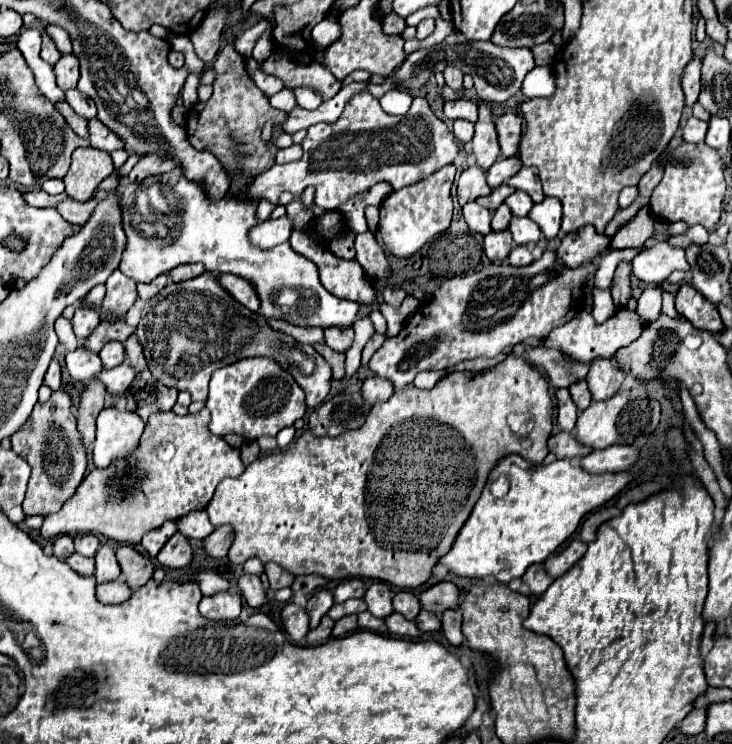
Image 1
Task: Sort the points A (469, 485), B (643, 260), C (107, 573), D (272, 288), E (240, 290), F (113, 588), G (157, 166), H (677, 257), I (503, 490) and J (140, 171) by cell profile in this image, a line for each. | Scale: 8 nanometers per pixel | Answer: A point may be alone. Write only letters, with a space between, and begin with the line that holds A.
A
B H
C
D
E
F
G J
I

